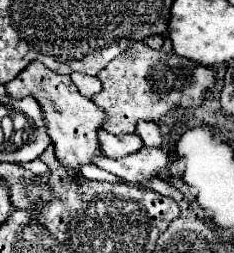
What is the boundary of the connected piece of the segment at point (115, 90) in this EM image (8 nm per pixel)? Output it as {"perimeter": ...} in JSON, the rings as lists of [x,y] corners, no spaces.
{"perimeter":[[[169,37],[163,41],[161,49],[151,49],[139,41],[131,43],[129,51],[113,59],[97,77],[101,79],[103,89],[93,101],[107,113],[103,127],[113,135],[137,133],[135,127],[139,121],[159,121],[179,107],[199,107],[205,93],[215,85],[215,71],[175,55]]]}

